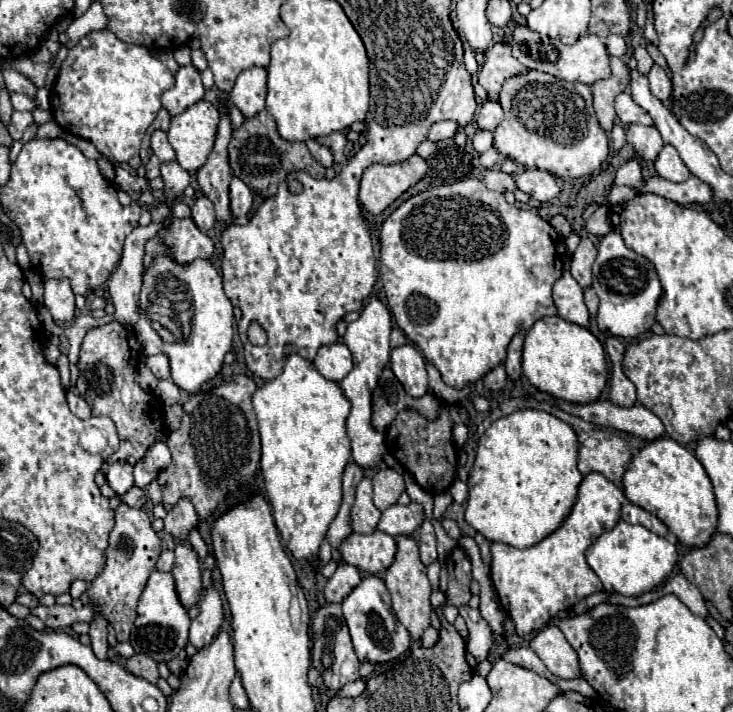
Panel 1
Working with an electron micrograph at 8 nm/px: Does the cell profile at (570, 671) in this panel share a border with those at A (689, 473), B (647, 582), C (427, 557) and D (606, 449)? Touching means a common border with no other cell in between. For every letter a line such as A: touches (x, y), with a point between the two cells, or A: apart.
A: apart
B: apart
C: apart
D: apart

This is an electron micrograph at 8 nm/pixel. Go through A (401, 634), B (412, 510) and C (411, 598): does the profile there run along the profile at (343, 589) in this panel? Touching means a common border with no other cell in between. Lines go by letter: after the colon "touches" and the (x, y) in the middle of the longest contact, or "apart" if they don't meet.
A: touches (353, 589)
B: apart
C: apart

